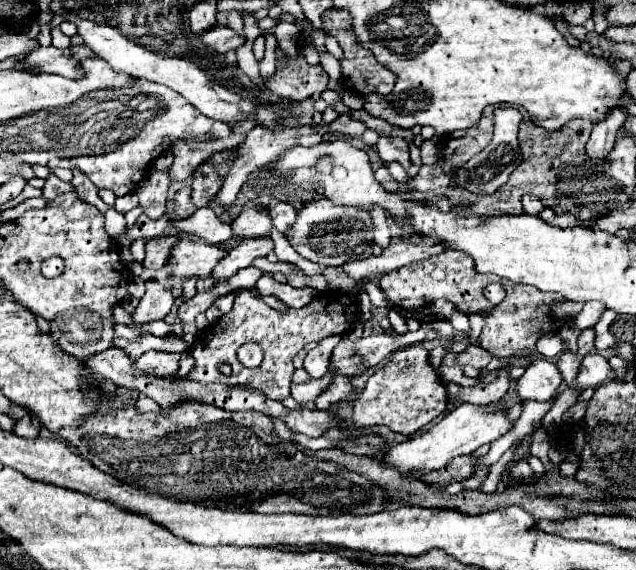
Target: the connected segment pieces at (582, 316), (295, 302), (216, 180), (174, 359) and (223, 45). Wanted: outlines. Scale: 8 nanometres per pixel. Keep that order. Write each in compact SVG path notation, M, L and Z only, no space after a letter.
M587 302L587 304L581 308L581 312L573 316L573 322L575 322L575 326L581 328L581 330L583 330L583 328L591 328L591 326L595 326L595 322L599 320L599 316L601 316L603 310L605 310L605 304Z
M281 284L281 296L287 296L285 304L287 304L289 308L307 306L311 300L317 298L317 294L319 294L319 290L309 288L309 286L305 286L305 288L293 288L293 286L289 286L289 284Z
M203 162L195 174L191 176L191 200L197 208L205 206L213 196L215 192L221 188L221 176L215 172L215 168L211 168L211 162Z
M149 350L149 352L141 354L137 360L133 360L133 366L149 376L173 378L179 368L179 354Z
M215 24L213 28L209 28L203 34L199 34L199 38L207 48L211 48L211 50L215 50L219 54L225 54L227 50L235 50L245 42L243 36L235 34L227 26L219 26L219 24Z

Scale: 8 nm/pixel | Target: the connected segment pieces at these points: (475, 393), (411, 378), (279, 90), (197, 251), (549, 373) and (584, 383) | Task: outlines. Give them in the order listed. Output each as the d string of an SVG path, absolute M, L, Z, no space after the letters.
M507 362L501 364L499 376L491 384L483 384L483 386L475 386L475 388L461 388L455 402L469 402L469 404L477 404L477 406L497 402L509 388L509 374L503 372L505 366L509 366L509 364Z
M417 346L403 348L391 356L391 360L373 372L365 388L353 396L353 428L369 428L385 424L393 432L413 434L447 408L447 390L439 380L439 374L427 360L427 350Z
M303 56L297 60L289 60L287 64L277 64L277 72L271 80L265 80L267 88L279 98L301 102L313 96L315 92L323 92L327 88L329 76L321 66L309 66Z
M181 238L167 258L165 266L157 270L157 280L161 286L179 286L179 282L199 276L209 278L215 264L226 256L228 249L224 246L209 246L203 240Z
M533 360L519 380L511 382L511 388L521 400L545 402L555 396L557 386L561 384L561 374L549 360Z
M591 352L581 360L573 388L581 390L581 392L587 388L597 388L599 384L603 384L609 378L609 372L611 372L611 366L609 366L607 358L603 358L597 352Z

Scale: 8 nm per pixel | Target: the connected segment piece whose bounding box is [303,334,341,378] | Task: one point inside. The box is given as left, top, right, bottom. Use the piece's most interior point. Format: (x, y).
(316, 360)

